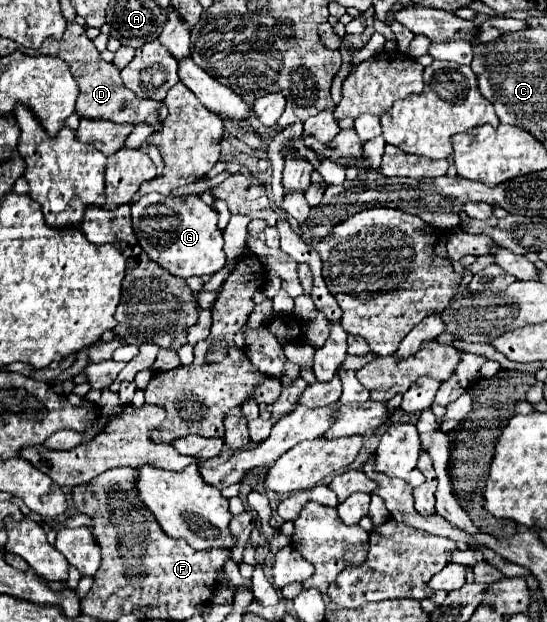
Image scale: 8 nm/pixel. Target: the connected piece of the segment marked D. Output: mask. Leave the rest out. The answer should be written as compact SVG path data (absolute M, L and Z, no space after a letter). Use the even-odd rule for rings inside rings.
M68 23L64 37L60 41L56 39L46 39L42 43L40 49L34 51L36 55L56 55L62 57L68 65L72 75L76 77L78 85L80 85L80 95L76 101L76 113L80 117L88 117L88 119L108 119L114 123L154 123L158 125L158 109L160 109L160 101L154 99L140 99L136 97L130 89L124 87L122 77L120 77L120 69L114 63L106 63L104 59L98 59L100 53L94 47L94 43L86 37L84 27L78 23Z

